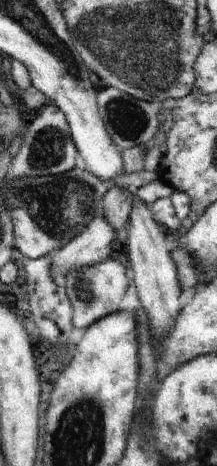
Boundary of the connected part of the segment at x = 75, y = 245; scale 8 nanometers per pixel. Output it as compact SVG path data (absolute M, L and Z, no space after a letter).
M104 216L92 219L86 230L73 238L52 260L52 276L59 282L65 281L68 272L82 270L106 260L112 252L112 242L118 238L114 226Z

